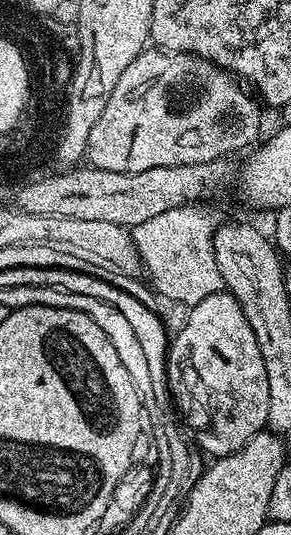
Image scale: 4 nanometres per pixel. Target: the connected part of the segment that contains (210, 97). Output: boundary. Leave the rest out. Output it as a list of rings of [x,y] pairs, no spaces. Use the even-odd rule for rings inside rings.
[[[143,50],[129,66],[105,114],[96,118],[96,126],[88,134],[86,158],[89,167],[109,172],[143,172],[156,166],[184,166],[212,162],[210,156],[202,156],[202,128],[222,122],[222,118],[244,118],[246,114],[264,112],[263,105],[253,95],[249,96],[242,87],[243,81],[233,72],[227,72],[219,64],[213,64],[202,56],[187,52],[164,52]]]

